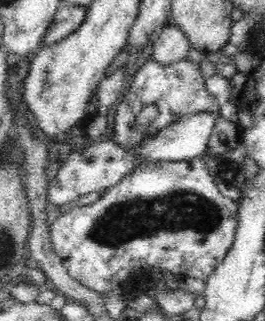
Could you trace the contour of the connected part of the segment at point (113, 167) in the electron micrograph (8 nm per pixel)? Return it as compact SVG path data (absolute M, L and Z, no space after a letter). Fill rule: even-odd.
M100 139L98 142L90 142L90 146L86 146L84 149L81 152L72 152L58 170L56 177L53 178L47 192L50 204L62 206L62 204L78 200L80 196L90 194L90 192L99 192L102 188L114 186L122 178L128 176L134 168L146 164L142 159L134 156L133 152L128 152L112 140Z

